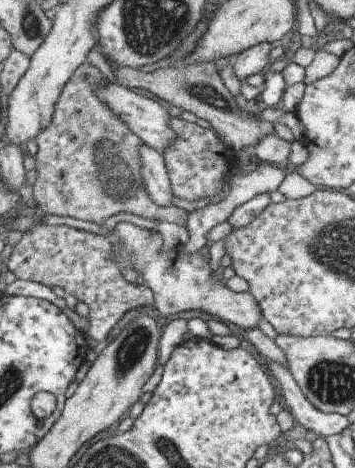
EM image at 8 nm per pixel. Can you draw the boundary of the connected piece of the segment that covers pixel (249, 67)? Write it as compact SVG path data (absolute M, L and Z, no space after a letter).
M263 42L235 55L231 62L235 77L242 80L247 79L249 75L255 75L255 73L264 73L270 64L268 55L271 49L270 42Z

